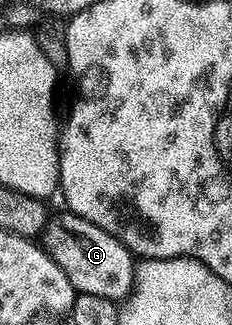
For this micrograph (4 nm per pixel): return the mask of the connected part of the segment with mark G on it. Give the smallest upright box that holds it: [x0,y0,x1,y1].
[40,213,136,301]

